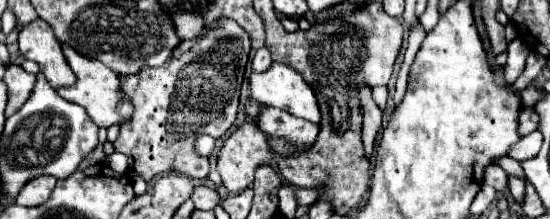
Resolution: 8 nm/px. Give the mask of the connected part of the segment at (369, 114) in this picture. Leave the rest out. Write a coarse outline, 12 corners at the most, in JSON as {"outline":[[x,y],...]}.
{"outline":[[360,87],[364,149],[372,151],[382,109],[370,87]]}

